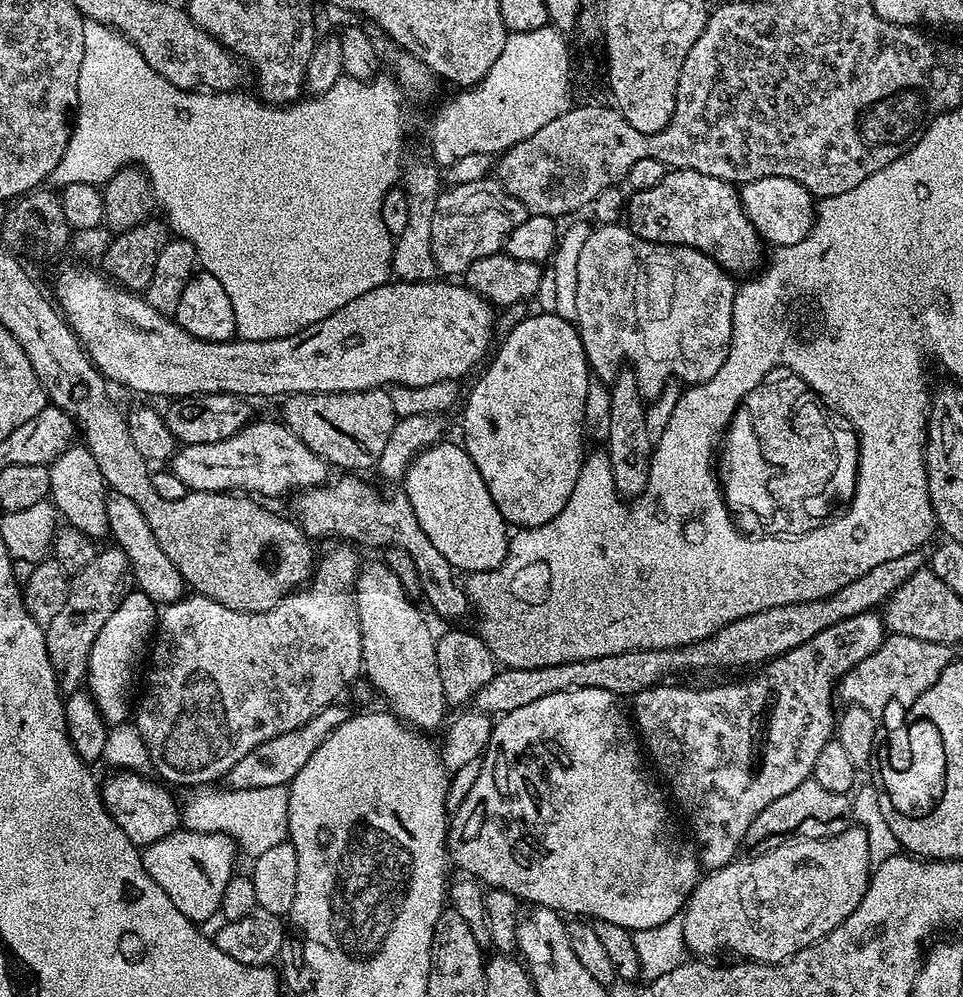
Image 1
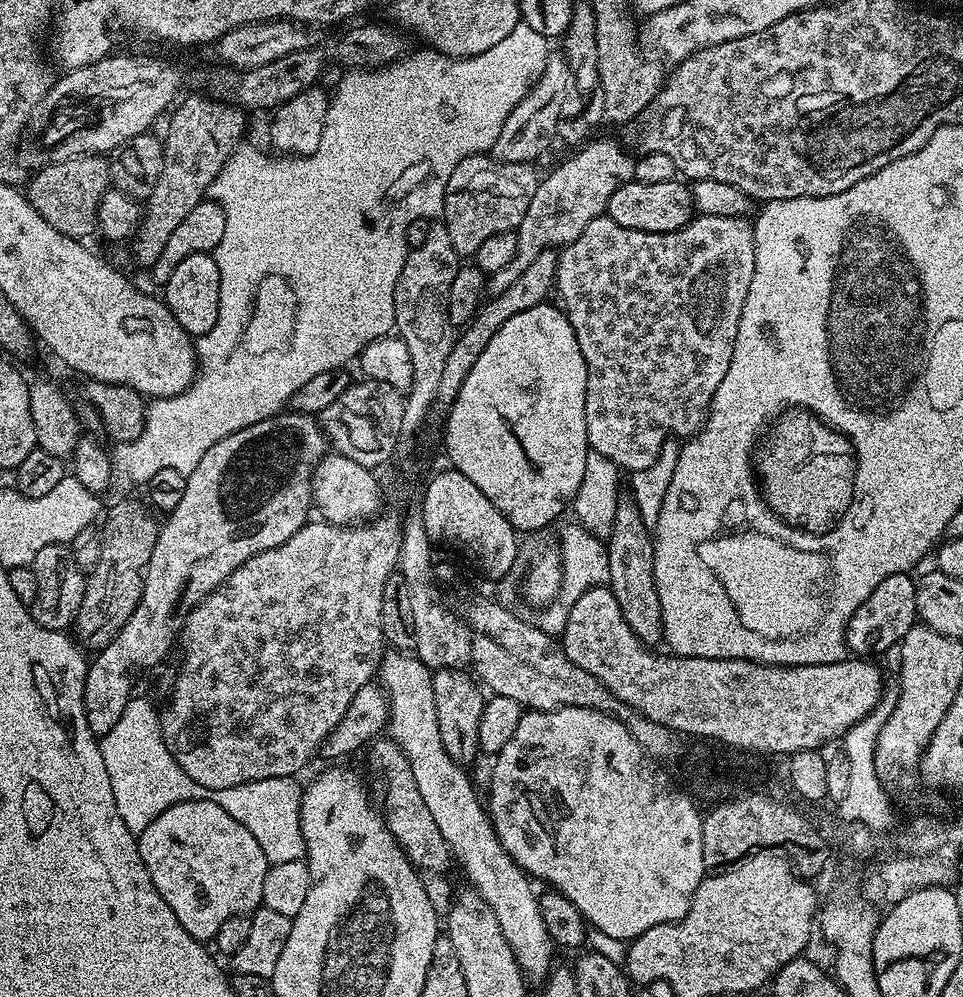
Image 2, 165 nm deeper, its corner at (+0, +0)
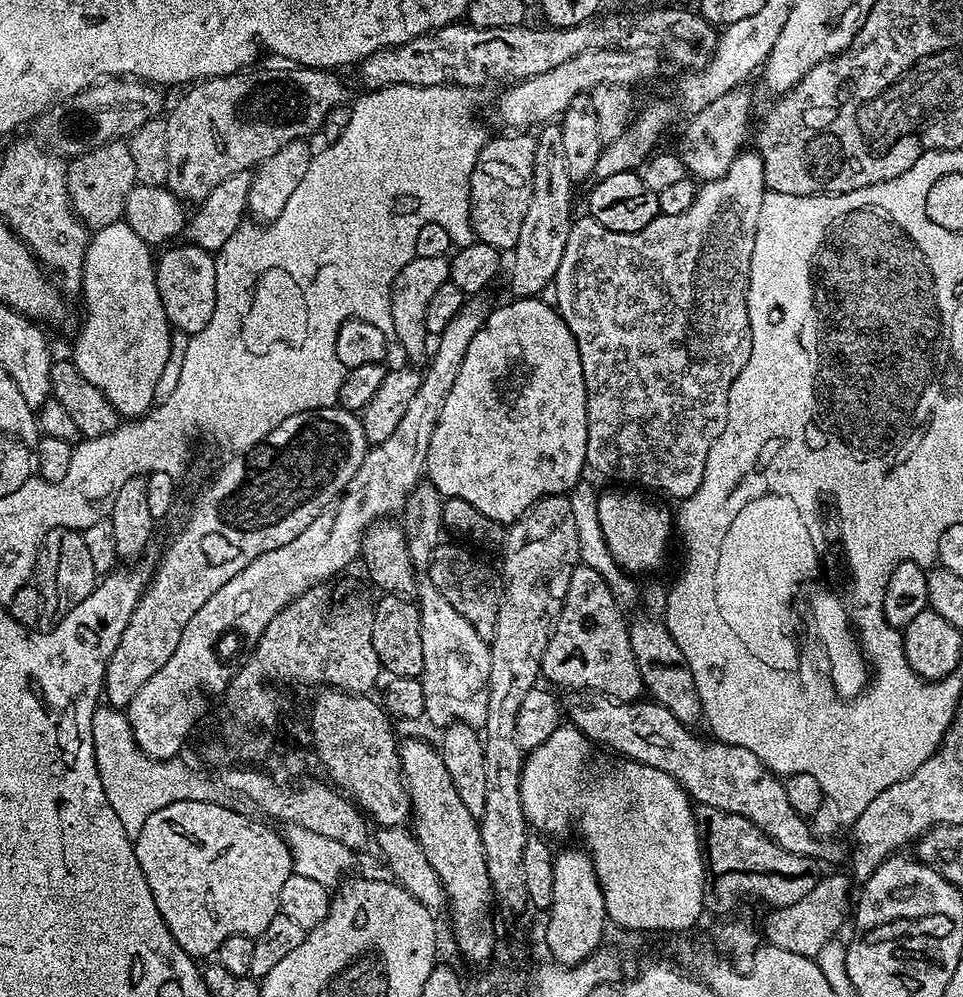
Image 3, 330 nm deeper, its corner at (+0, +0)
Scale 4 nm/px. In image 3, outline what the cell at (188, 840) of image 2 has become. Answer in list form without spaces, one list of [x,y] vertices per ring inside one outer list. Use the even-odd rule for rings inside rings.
[[[187,800],[154,810],[154,814],[146,818],[146,826],[134,837],[138,866],[142,866],[146,882],[150,882],[158,914],[162,914],[162,922],[166,922],[170,934],[174,934],[174,942],[193,958],[211,957],[218,946],[234,934],[253,938],[262,934],[279,913],[278,894],[282,894],[286,878],[294,874],[292,855],[283,835],[275,832],[271,823],[257,819],[227,808],[224,802]]]

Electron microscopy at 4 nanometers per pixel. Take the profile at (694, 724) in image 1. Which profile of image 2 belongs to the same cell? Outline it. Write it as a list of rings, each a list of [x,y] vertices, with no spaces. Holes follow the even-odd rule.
[[[908,572],[890,574],[874,590],[874,594],[864,596],[855,605],[850,622],[844,631],[844,642],[849,653],[860,658],[876,658],[879,652],[888,652],[897,647],[900,641],[917,623],[916,615],[916,585]]]

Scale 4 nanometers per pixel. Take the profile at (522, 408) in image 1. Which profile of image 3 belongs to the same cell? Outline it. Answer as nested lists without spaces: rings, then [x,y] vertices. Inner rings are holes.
[[[512,298],[509,301],[509,304],[504,304],[501,308],[493,307],[488,313],[488,320],[482,326],[482,330],[474,334],[474,342],[470,342],[470,348],[466,350],[466,358],[462,358],[462,370],[458,370],[458,378],[454,378],[454,386],[450,386],[450,394],[446,394],[446,402],[442,402],[442,410],[434,426],[434,434],[430,438],[426,465],[427,479],[440,491],[441,497],[449,500],[462,498],[464,502],[470,502],[474,510],[478,510],[486,518],[501,526],[513,524],[525,510],[534,506],[534,502],[538,502],[543,496],[568,494],[582,480],[588,462],[586,382],[578,346],[574,342],[574,334],[570,334],[566,322],[551,303],[543,304],[543,299],[540,298]]]

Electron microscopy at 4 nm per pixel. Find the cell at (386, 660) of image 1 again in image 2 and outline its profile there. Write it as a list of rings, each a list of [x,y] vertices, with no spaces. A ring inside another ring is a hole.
[[[388,650],[383,653],[378,664],[378,684],[386,697],[386,728],[391,739],[406,754],[410,762],[410,770],[414,770],[414,782],[418,782],[418,791],[438,822],[438,830],[442,830],[442,838],[446,838],[448,847],[452,849],[453,857],[464,867],[468,875],[467,883],[476,889],[476,893],[494,910],[498,918],[498,926],[502,926],[506,942],[518,962],[521,972],[529,981],[547,981],[553,967],[552,950],[554,943],[546,922],[542,920],[542,910],[537,889],[532,889],[533,881],[527,872],[512,861],[512,856],[502,846],[496,832],[492,829],[491,819],[485,805],[476,797],[476,788],[467,776],[465,769],[446,754],[446,746],[442,746],[442,734],[438,732],[438,710],[434,706],[434,690],[432,689],[432,672],[415,656],[404,650]]]

